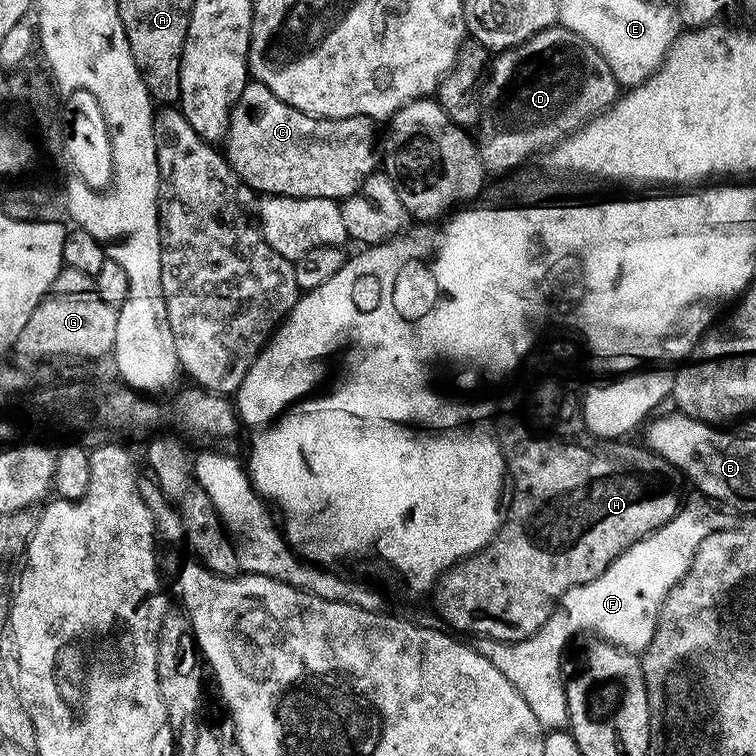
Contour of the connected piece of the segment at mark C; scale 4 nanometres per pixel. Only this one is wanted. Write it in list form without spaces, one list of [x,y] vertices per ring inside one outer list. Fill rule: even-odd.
[[[250,82],[244,87],[242,94],[232,107],[232,113],[228,119],[228,129],[222,141],[222,151],[224,159],[228,161],[228,165],[234,170],[234,174],[238,174],[238,178],[242,178],[242,182],[246,182],[246,186],[250,186],[252,191],[257,194],[263,194],[264,196],[297,196],[298,198],[330,198],[337,202],[343,202],[347,196],[353,196],[355,192],[360,191],[360,185],[364,183],[364,179],[371,172],[377,171],[378,132],[376,136],[376,128],[378,128],[377,121],[371,120],[368,116],[323,120],[317,116],[302,114],[302,110],[294,110],[294,106],[282,102],[282,98],[275,96],[266,85]]]

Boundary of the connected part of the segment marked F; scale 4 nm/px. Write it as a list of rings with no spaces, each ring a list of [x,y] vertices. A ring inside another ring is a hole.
[[[704,502],[701,508],[681,507],[674,519],[663,524],[656,532],[643,536],[638,542],[631,544],[598,578],[566,590],[566,594],[561,596],[553,607],[552,617],[530,638],[525,640],[480,638],[475,641],[476,652],[482,654],[486,662],[494,662],[495,668],[501,674],[506,674],[506,682],[510,682],[510,686],[514,686],[514,690],[518,690],[518,694],[526,698],[526,706],[534,710],[534,718],[538,718],[541,728],[560,730],[568,723],[568,707],[560,663],[566,660],[564,647],[571,642],[572,636],[578,635],[579,632],[592,631],[593,637],[606,640],[633,654],[643,654],[650,646],[656,633],[656,622],[666,602],[668,592],[674,590],[674,586],[690,570],[692,559],[702,538],[706,538],[715,529],[725,527],[726,520],[723,520],[718,513],[712,512],[711,507],[713,508],[713,505],[708,502]]]

